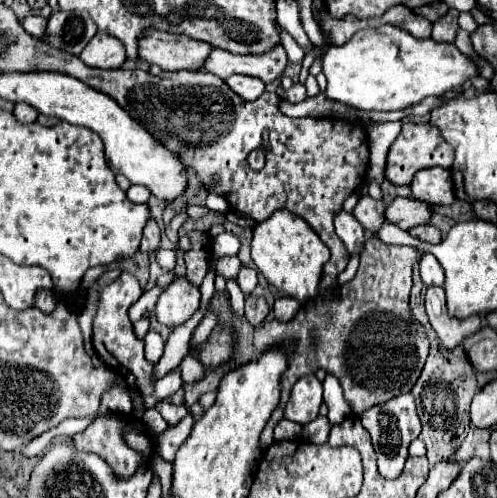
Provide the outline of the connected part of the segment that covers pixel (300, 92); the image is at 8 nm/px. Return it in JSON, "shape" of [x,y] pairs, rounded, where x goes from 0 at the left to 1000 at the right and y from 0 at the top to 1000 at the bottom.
{"shape":[[[594,167],[581,183],[577,183],[577,203],[586,207],[606,207],[618,199],[618,179],[610,167]]]}

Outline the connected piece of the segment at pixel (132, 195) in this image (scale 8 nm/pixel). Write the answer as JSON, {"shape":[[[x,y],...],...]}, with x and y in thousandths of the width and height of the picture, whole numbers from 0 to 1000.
{"shape":[[[264,371],[260,384],[256,384],[256,396],[268,404],[268,408],[296,408],[300,396],[304,396],[304,384],[288,371]]]}

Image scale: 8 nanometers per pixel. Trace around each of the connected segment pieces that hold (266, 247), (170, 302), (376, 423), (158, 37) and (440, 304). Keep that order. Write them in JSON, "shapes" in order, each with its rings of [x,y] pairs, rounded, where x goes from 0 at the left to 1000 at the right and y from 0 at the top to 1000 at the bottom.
{"shapes":[[[[565,420],[545,440],[517,448],[505,484],[505,520],[521,548],[565,588],[598,600],[606,612],[638,596],[638,572],[650,532],[662,524],[658,492],[634,472],[634,464],[598,432]]],[[[352,556],[348,568],[336,572],[336,580],[324,588],[312,637],[320,649],[352,661],[380,645],[404,612],[404,588],[392,572],[384,572],[372,556]]],[[[807,789],[803,797],[791,797],[775,809],[767,809],[767,813],[738,821],[734,829],[722,833],[722,845],[746,869],[751,898],[759,906],[763,950],[775,962],[803,958],[807,946],[811,946],[811,930],[819,922],[819,898],[847,869],[847,849],[843,849],[843,837],[839,837],[839,825],[835,825],[835,801],[827,797],[827,789]]],[[[296,58],[280,74],[280,114],[304,131],[320,131],[328,143],[400,143],[425,90],[412,82],[392,82],[376,70],[320,66],[316,58]]],[[[863,576],[859,580],[855,616],[859,616],[867,657],[875,661],[883,685],[899,701],[911,701],[920,693],[928,693],[944,673],[952,673],[968,661],[968,641],[964,637],[940,637],[940,641],[903,637],[891,576]]]]}

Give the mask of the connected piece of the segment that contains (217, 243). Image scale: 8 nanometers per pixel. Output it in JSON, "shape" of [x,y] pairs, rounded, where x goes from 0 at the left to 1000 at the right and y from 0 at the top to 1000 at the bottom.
{"shape":[[[445,468],[429,480],[429,508],[437,516],[449,516],[449,512],[465,512],[465,508],[477,508],[481,504],[481,480],[465,468]]]}

